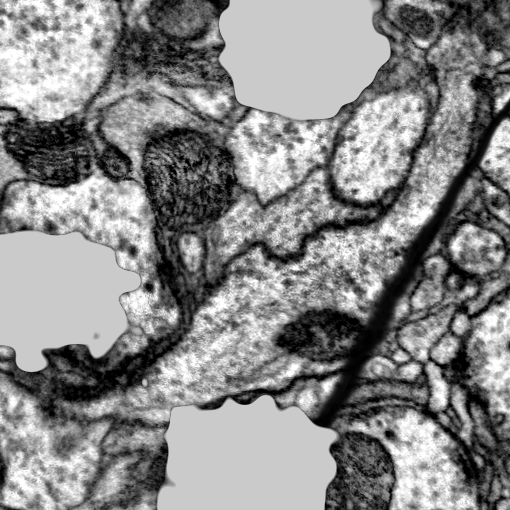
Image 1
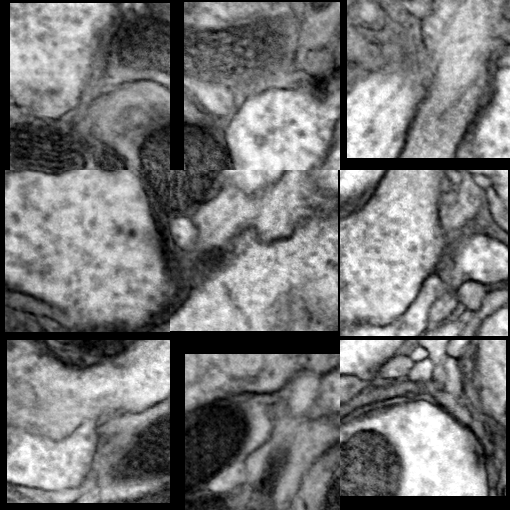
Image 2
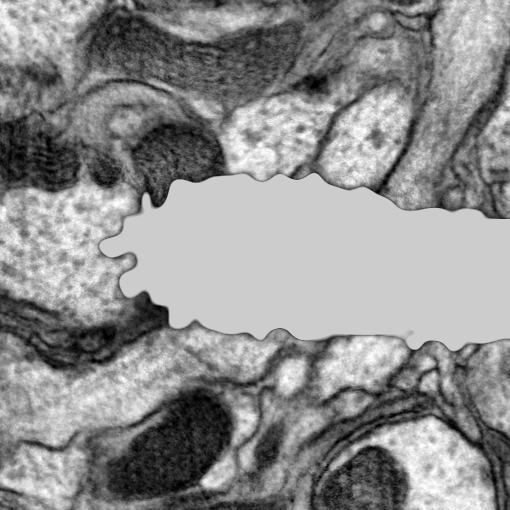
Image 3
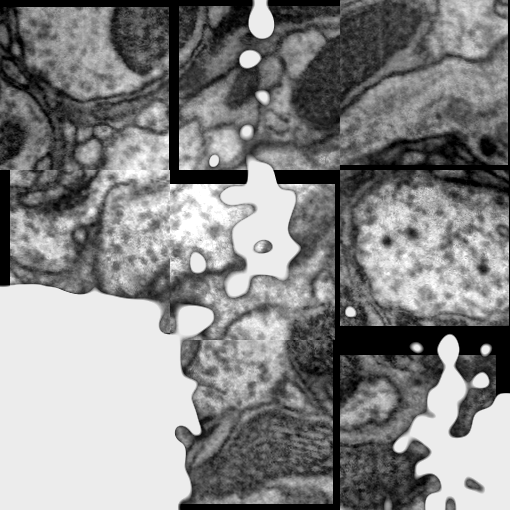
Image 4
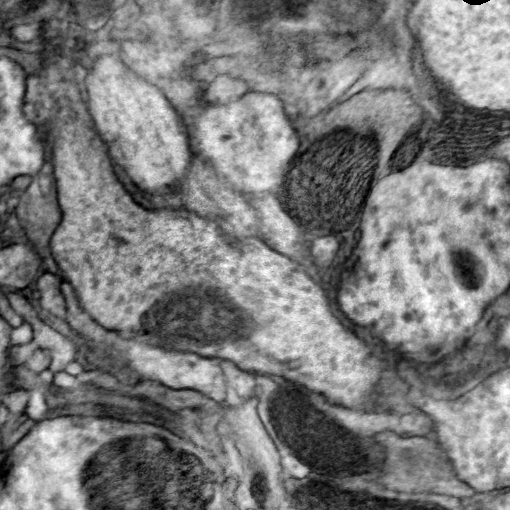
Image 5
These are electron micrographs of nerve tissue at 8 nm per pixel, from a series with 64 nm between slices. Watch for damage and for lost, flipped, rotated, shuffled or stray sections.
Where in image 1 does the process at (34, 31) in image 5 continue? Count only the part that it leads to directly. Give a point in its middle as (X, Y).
(496, 57)

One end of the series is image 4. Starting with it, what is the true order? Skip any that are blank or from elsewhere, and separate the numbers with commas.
4, 3, 2, 1, 5

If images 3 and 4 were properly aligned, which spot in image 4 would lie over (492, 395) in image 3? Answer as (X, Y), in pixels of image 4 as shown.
(20, 120)

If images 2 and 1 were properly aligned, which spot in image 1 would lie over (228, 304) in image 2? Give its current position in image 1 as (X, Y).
(232, 329)

